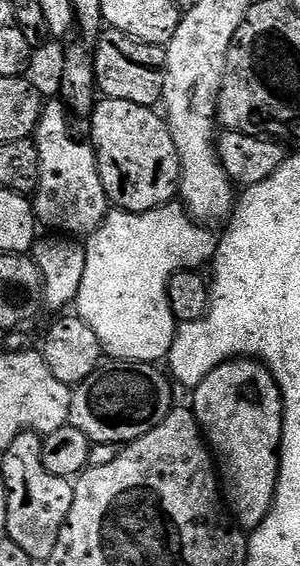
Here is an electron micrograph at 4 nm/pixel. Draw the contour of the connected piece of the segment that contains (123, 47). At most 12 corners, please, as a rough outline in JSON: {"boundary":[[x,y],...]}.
{"boundary":[[102,30],[93,72],[104,98],[156,108],[165,47]]}

